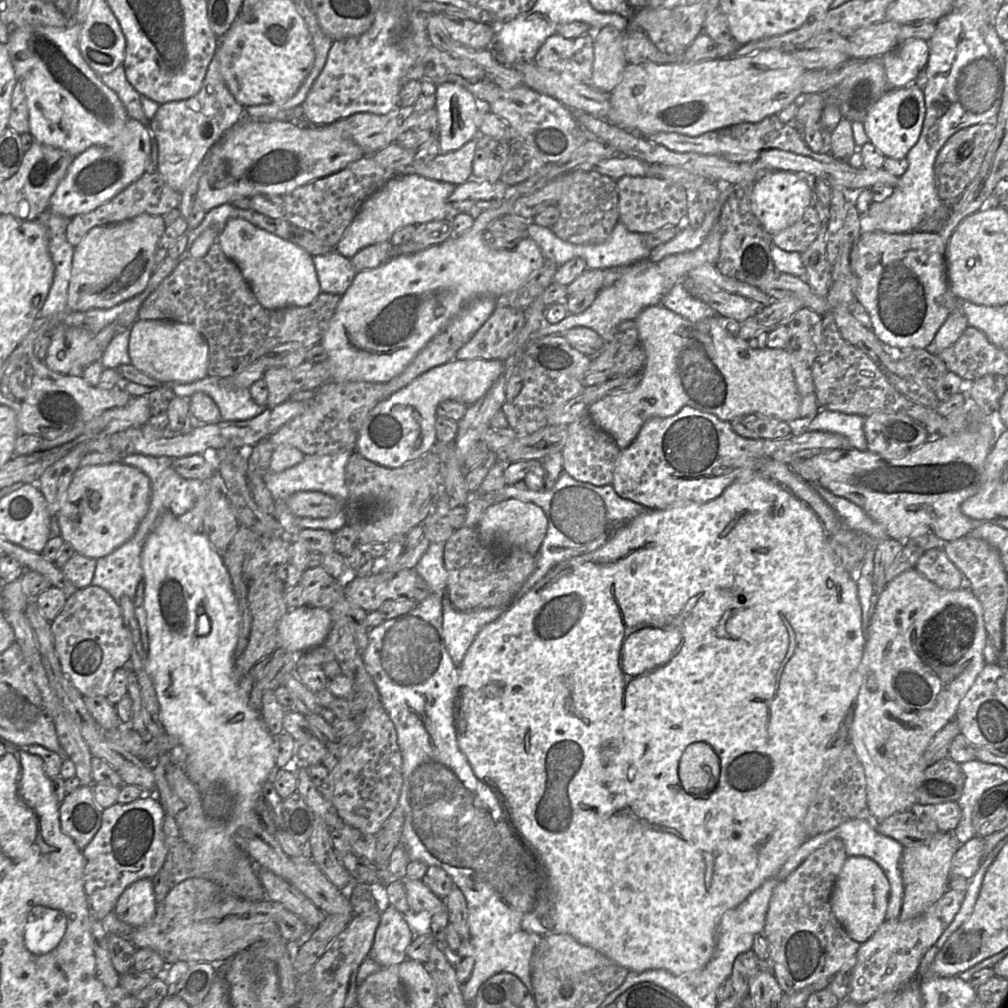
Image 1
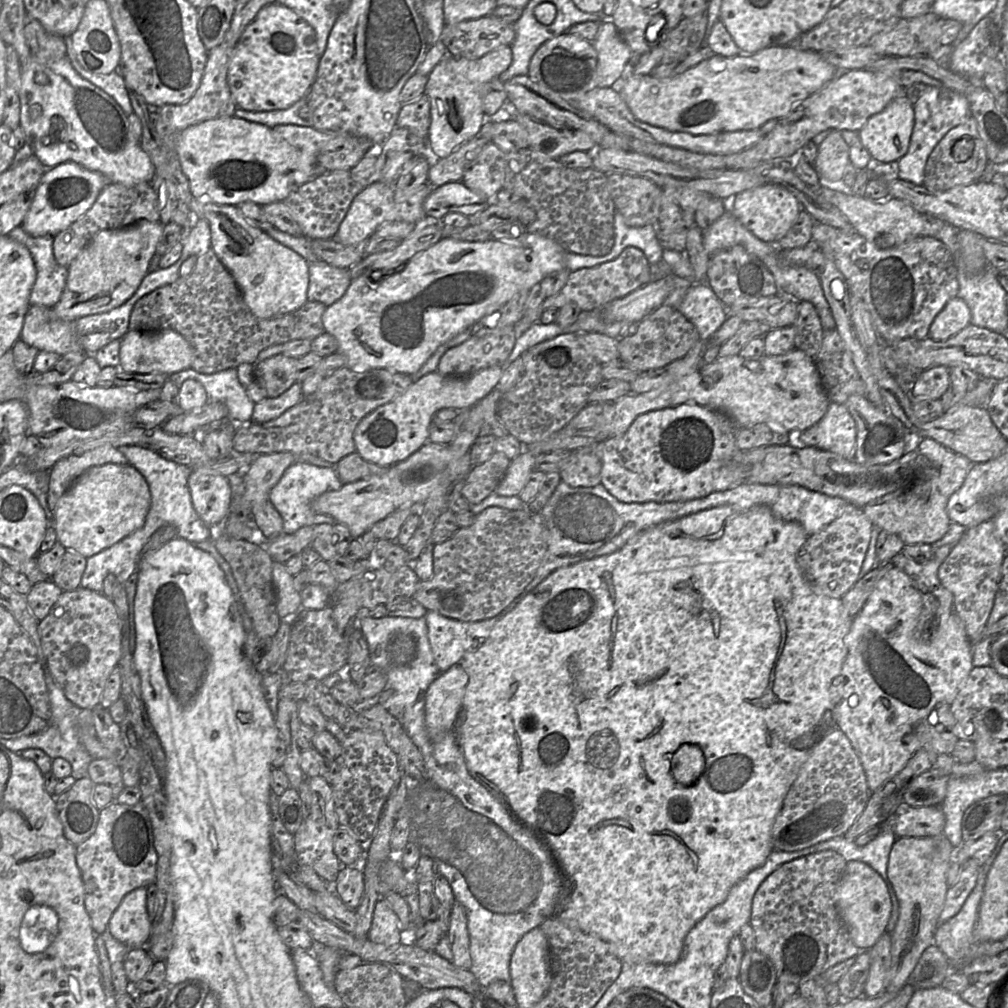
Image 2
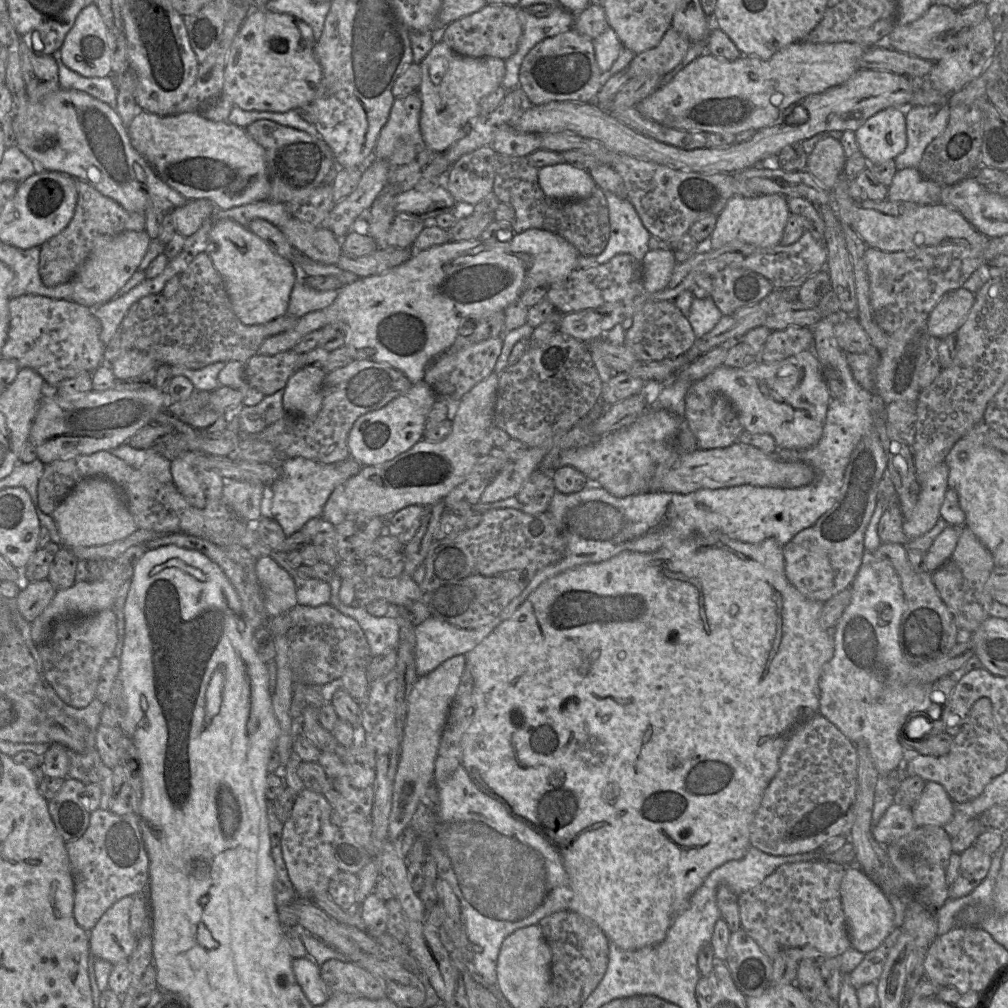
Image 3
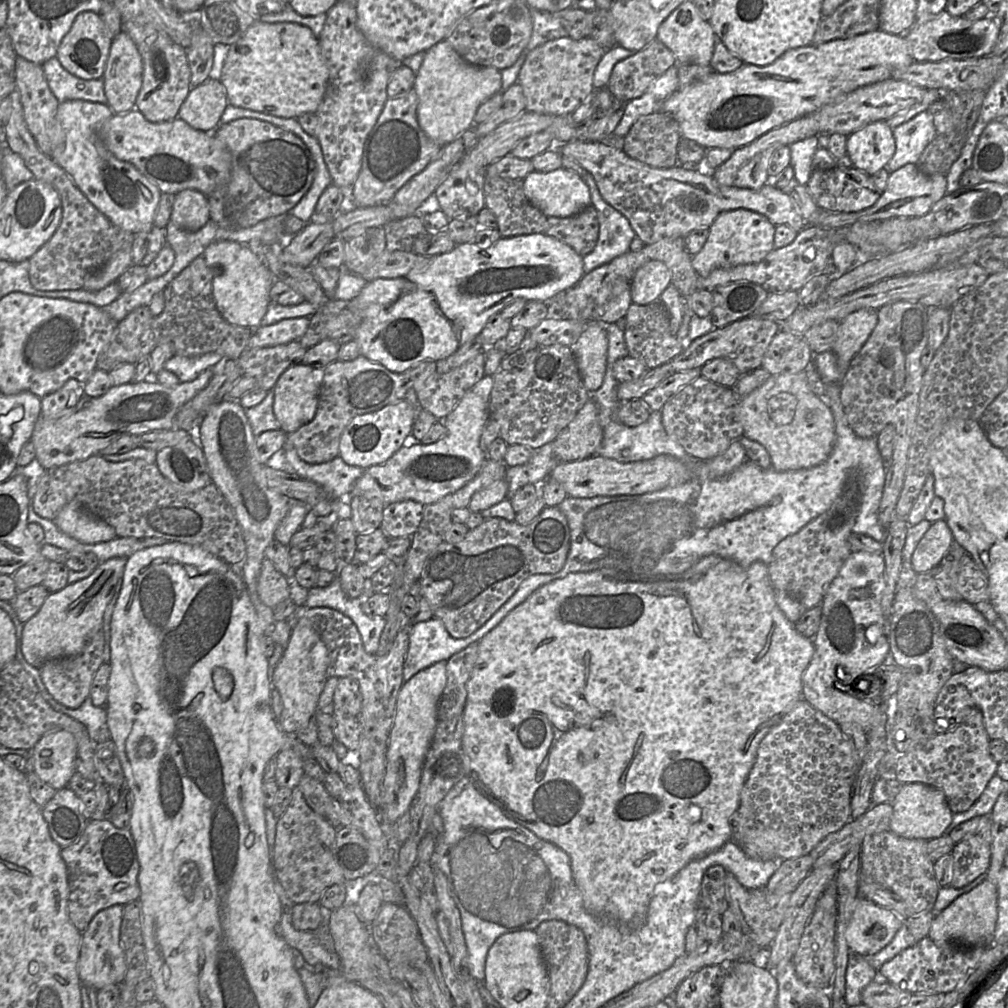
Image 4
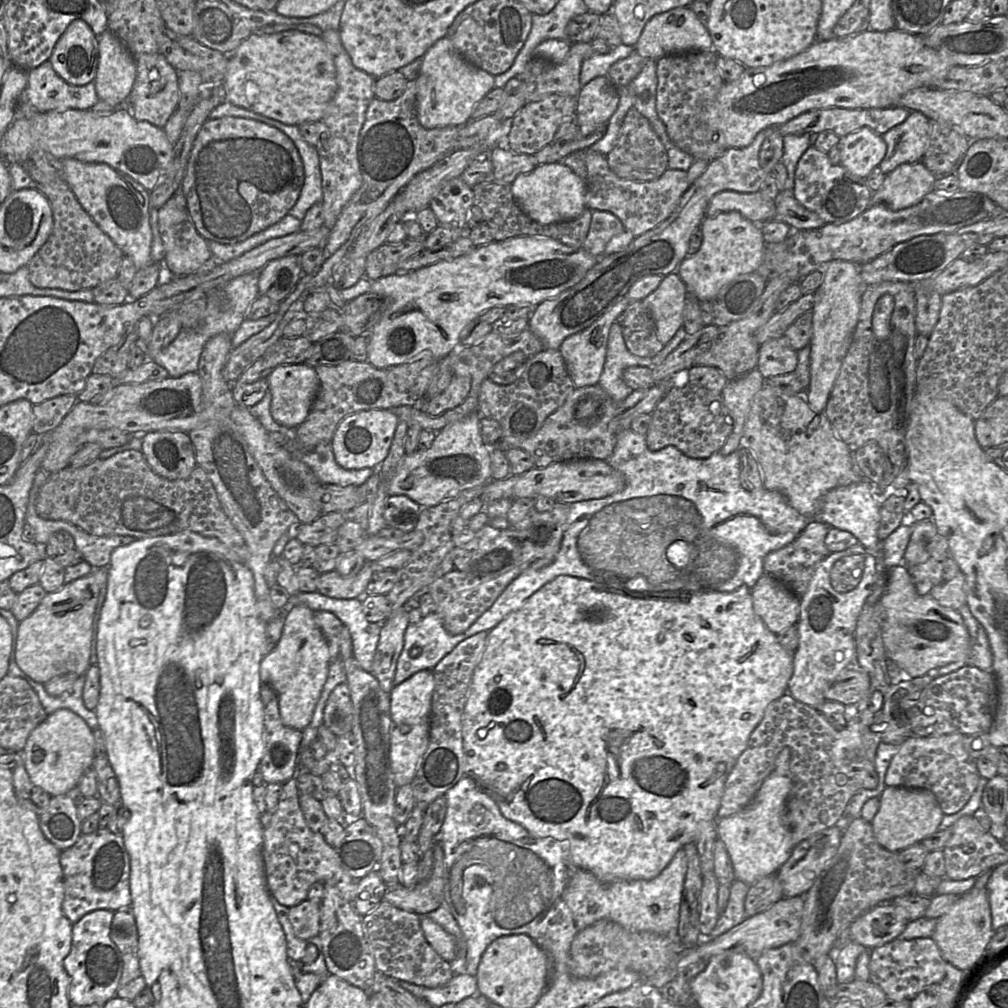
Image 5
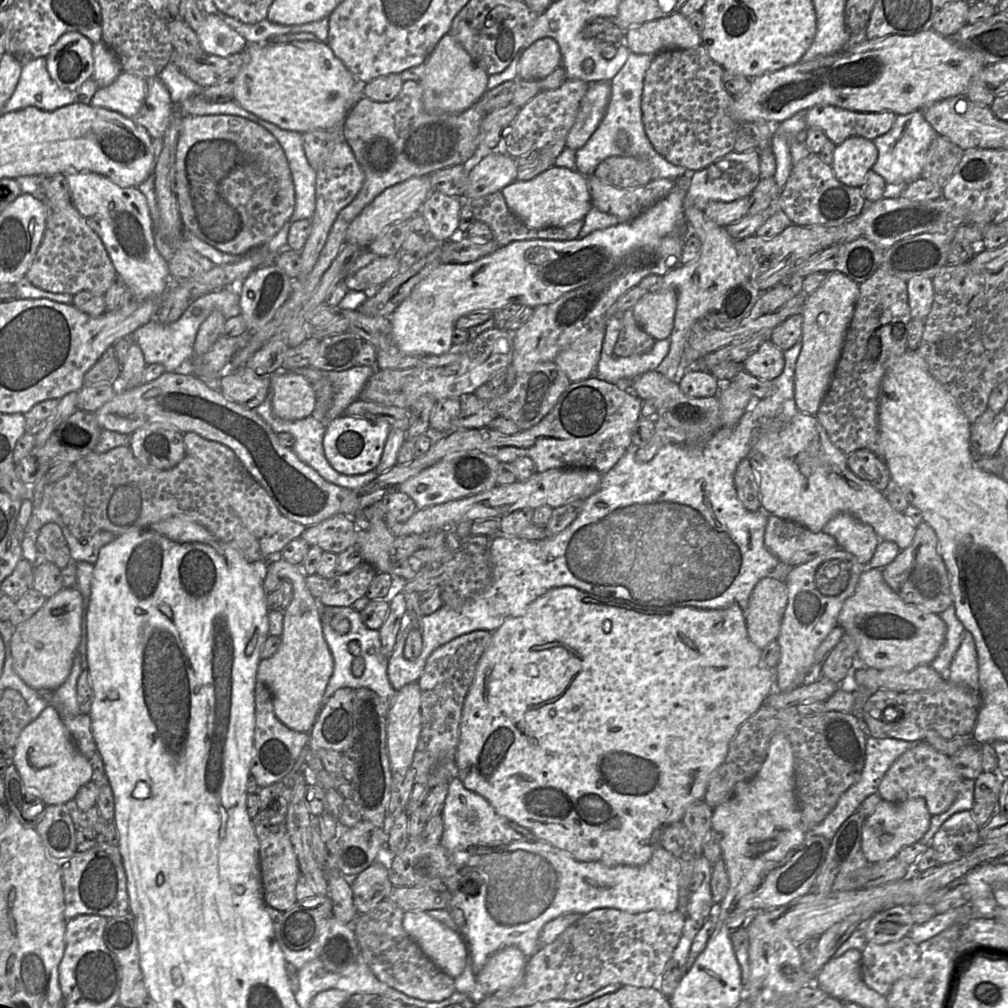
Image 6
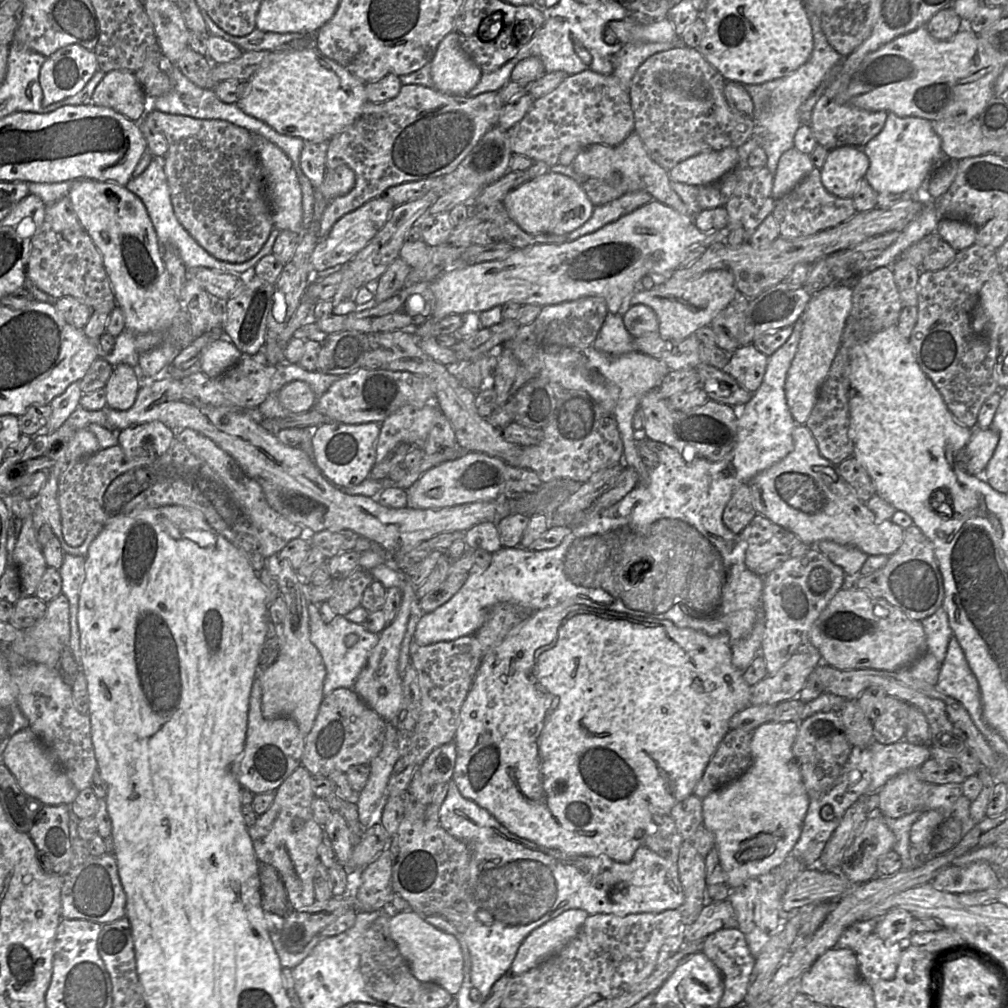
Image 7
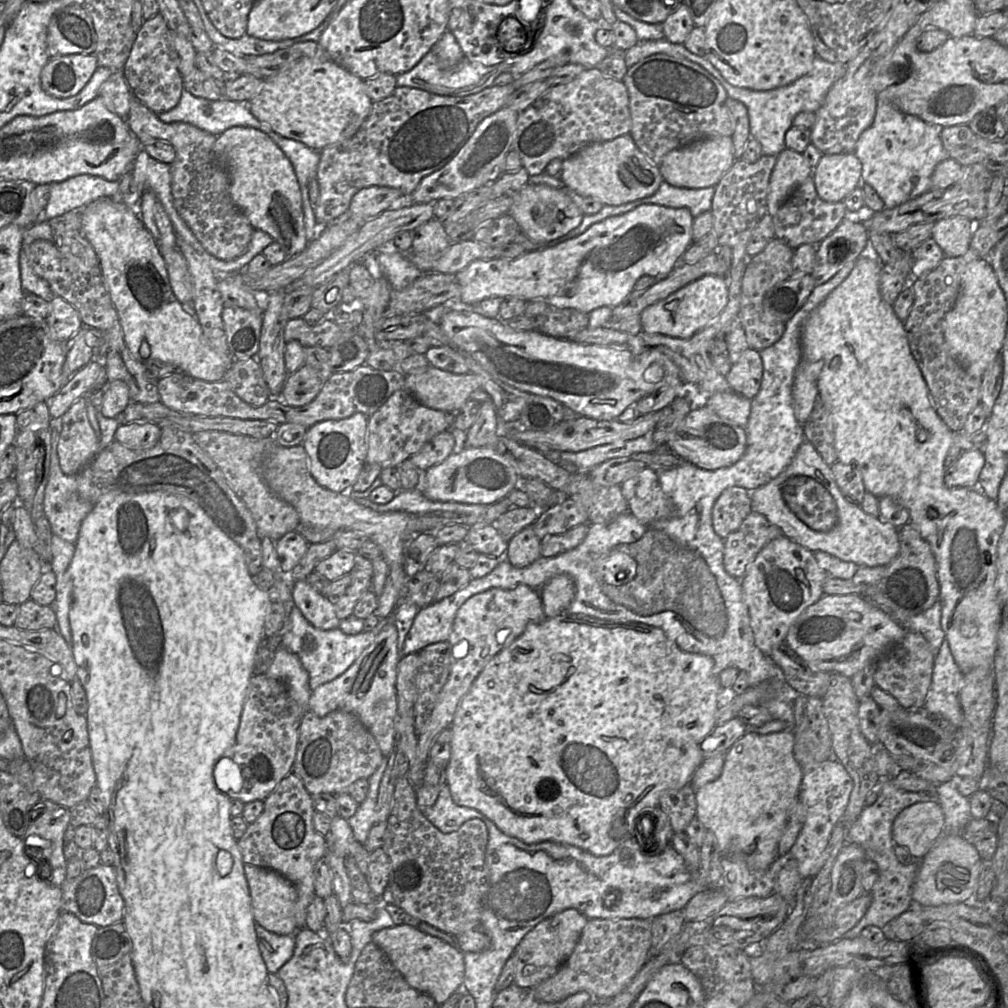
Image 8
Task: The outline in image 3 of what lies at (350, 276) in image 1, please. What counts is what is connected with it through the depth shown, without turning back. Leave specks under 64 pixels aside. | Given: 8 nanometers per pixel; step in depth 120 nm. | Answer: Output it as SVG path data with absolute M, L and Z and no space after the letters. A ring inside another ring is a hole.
M294 266L296 281L290 295L287 315L300 318L301 316L330 306L337 298L337 290L319 291L305 284L308 277L299 266Z

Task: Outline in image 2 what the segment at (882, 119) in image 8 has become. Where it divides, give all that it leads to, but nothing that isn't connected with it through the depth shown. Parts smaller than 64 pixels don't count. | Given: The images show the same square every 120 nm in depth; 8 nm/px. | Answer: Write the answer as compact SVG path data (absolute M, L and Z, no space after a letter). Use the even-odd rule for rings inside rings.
M928 86L924 94L914 104L914 127L907 153L898 160L899 178L916 185L923 185L927 159L945 134L961 124L971 115L967 99L950 89Z

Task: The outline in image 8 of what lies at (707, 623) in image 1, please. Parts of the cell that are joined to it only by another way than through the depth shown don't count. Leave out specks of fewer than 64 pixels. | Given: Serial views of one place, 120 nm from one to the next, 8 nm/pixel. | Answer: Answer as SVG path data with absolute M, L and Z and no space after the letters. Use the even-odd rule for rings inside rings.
M563 613L555 618L546 618L539 623L530 623L524 632L508 647L496 654L483 668L472 683L468 692L462 698L453 721L449 727L451 730L451 756L446 765L446 785L450 789L452 800L459 806L475 809L490 819L504 834L515 837L525 844L536 844L545 841L558 842L565 845L575 846L595 856L607 856L627 838L633 838L636 829L637 818L644 809L659 806L661 794L667 790L680 789L690 785L690 780L696 769L702 764L704 758L701 744L706 736L717 726L716 716L721 705L726 705L733 696L732 689L724 689L720 684L719 677L714 674L714 661L711 657L683 651L672 642L663 630L646 624L635 622L619 622L598 620L584 615L569 615Z

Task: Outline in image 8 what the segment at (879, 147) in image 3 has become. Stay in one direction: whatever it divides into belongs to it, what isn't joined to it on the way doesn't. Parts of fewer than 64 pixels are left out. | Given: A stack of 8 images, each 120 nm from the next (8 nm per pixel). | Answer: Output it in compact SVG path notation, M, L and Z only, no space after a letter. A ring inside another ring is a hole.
M854 152L825 154L813 169L819 197L830 203L843 201L862 183L862 163Z

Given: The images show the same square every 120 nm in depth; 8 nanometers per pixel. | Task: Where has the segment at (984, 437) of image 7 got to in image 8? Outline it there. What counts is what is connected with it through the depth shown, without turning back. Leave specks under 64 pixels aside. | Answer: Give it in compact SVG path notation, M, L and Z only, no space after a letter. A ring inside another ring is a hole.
M982 449L965 450L958 462L946 469L945 485L950 488L978 488L979 476L984 464L985 457Z

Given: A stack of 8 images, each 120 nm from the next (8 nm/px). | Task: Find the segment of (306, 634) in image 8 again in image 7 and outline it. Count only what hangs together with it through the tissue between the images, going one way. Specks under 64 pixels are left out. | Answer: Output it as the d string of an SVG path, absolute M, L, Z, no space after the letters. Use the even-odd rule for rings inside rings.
M309 602L309 630L310 640L318 649L323 659L326 676L323 683L323 695L327 696L333 690L338 688L353 688L353 685L366 665L369 655L379 641L379 634L368 631L363 624L351 622L342 615L336 615L330 623L325 623L320 615L318 604ZM349 634L355 634L358 637L357 642L352 646L347 646L345 637Z

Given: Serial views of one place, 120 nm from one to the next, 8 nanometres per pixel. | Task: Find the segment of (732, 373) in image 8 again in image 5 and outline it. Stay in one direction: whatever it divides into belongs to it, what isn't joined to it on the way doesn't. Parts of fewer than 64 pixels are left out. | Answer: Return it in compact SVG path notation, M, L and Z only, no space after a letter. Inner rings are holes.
M782 336L760 346L756 369L764 378L770 378L794 372L797 364L797 351L791 348L788 339Z

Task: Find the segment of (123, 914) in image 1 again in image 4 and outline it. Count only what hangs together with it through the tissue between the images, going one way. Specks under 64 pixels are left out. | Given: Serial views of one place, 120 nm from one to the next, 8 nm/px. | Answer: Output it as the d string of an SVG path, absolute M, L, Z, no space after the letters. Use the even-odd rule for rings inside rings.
M113 905L99 911L82 932L77 971L82 986L97 991L111 984L122 984L127 969L125 953L120 941L124 905Z

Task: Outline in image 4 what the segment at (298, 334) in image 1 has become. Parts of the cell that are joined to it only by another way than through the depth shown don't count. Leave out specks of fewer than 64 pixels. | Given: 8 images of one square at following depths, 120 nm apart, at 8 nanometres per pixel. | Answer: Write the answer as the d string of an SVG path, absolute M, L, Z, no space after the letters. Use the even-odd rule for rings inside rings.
M203 256L197 257L182 270L164 289L165 307L160 315L153 315L148 306L141 306L129 313L120 321L108 346L99 355L96 367L110 372L123 364L137 364L147 357L159 344L170 342L175 347L175 354L185 357L200 356L210 352L221 354L223 358L239 359L247 349L254 329L233 325L226 321L217 309L212 285L212 273Z

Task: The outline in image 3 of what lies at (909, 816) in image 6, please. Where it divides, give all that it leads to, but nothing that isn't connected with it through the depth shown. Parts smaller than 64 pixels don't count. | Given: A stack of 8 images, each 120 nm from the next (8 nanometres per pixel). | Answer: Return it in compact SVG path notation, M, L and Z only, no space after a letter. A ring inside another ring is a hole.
M927 782L911 809L917 827L943 827L952 819L953 801L941 784Z

